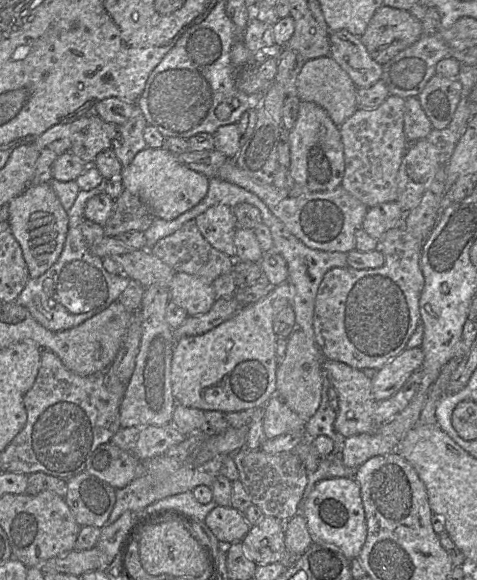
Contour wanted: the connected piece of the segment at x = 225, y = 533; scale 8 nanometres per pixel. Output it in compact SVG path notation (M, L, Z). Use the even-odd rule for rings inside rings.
M217 506L205 519L206 526L222 545L241 542L250 531L251 525L244 513L233 507Z

